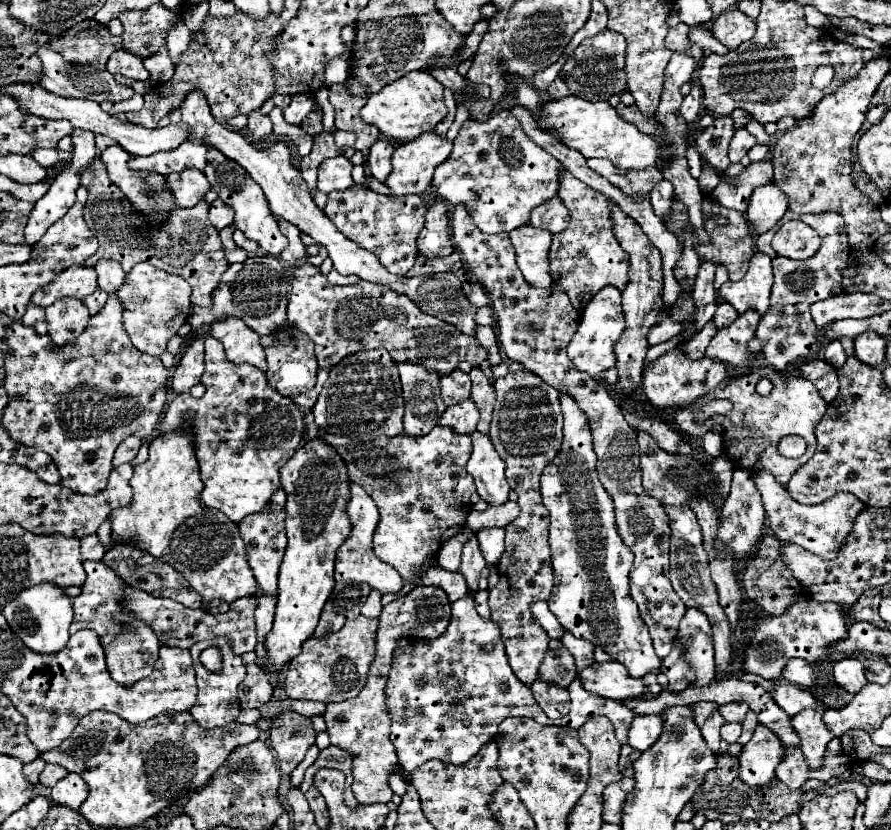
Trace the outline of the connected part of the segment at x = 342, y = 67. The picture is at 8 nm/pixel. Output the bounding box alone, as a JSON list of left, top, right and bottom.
[325,59,349,85]

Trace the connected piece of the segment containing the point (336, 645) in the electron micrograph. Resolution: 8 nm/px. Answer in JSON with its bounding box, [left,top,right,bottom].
[285,615,377,701]

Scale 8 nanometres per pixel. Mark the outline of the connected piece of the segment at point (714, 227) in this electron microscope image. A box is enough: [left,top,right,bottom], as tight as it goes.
[693,193,753,281]

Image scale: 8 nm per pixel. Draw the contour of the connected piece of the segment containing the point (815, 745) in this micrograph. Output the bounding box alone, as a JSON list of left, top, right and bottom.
[791,703,833,769]

